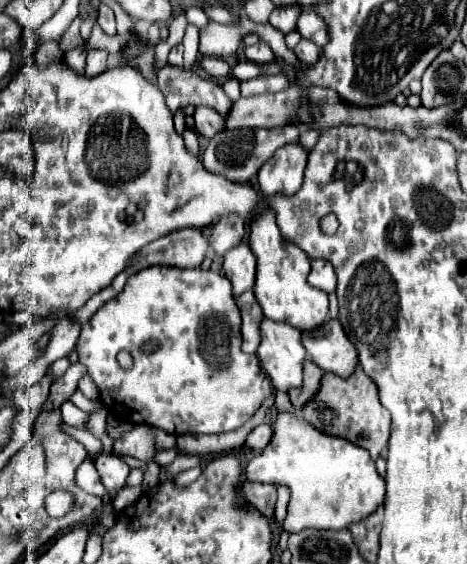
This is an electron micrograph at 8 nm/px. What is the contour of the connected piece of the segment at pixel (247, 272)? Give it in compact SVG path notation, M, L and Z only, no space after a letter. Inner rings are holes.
M247 243L227 251L223 259L223 273L233 285L233 295L241 295L247 289L253 289L255 283L255 255Z

